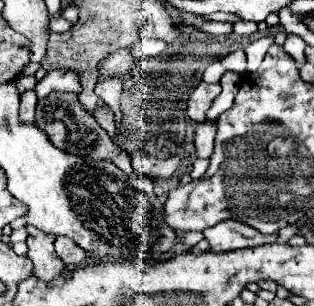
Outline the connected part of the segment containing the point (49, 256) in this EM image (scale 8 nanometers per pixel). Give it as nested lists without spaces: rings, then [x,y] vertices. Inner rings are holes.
[[[27,226],[27,233],[27,256],[35,266],[33,274],[43,282],[51,282],[51,280],[55,280],[55,276],[63,276],[65,264],[55,254],[55,248],[53,248],[55,238],[39,232],[33,226]]]

